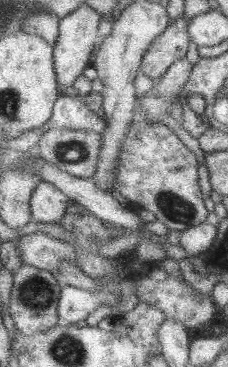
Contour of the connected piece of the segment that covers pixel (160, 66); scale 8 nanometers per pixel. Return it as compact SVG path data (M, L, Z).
M182 17L174 20L166 33L153 42L141 63L142 74L160 80L176 60L185 58L191 41L188 36L188 22L189 20Z

